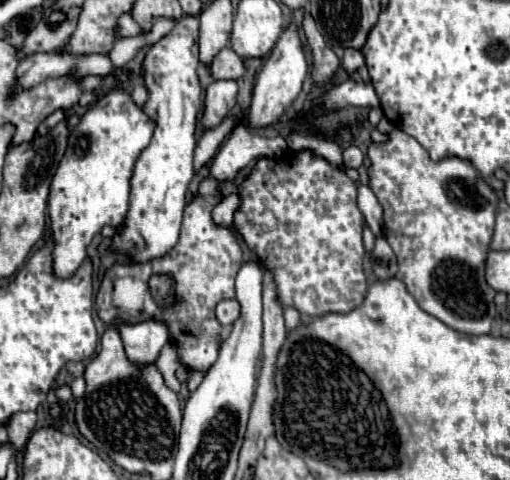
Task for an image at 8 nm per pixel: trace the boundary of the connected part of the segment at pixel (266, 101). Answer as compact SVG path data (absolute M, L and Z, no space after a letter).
M287 23L287 29L279 37L277 45L271 51L271 57L263 65L261 73L257 75L257 83L253 89L253 99L251 99L251 109L249 109L249 127L251 129L265 129L273 123L277 123L285 111L291 107L291 103L297 99L301 93L303 81L307 77L307 59L303 53L303 43L297 27L293 23Z

